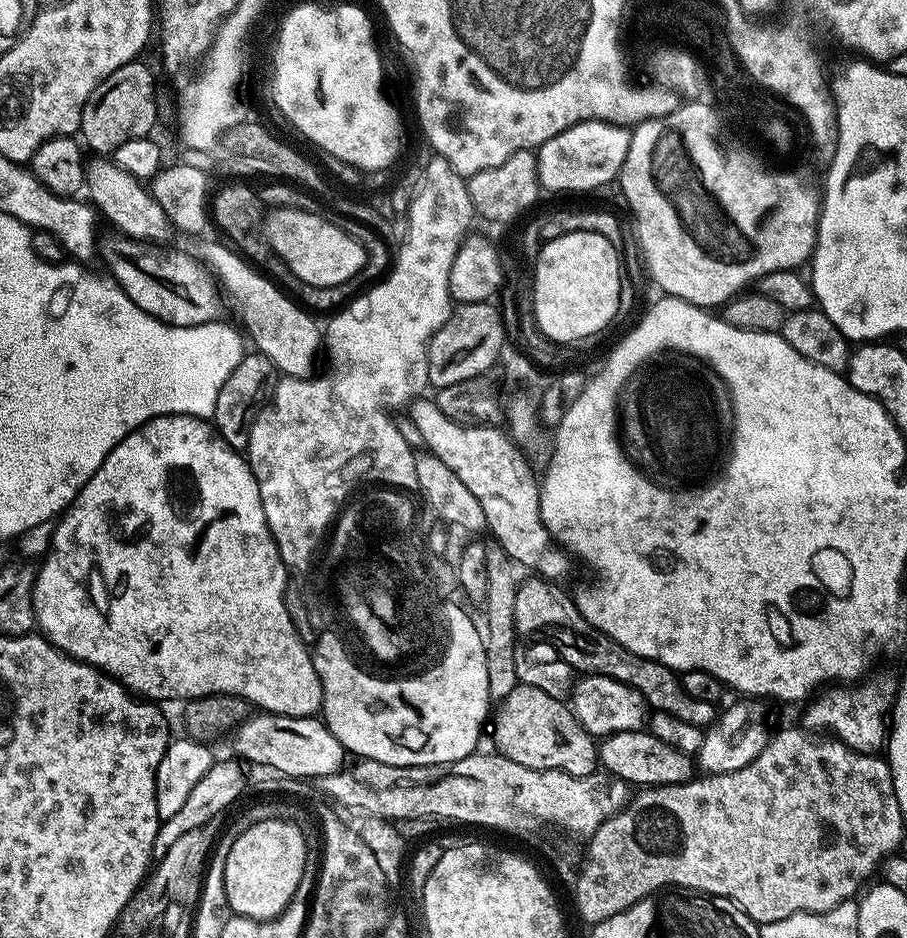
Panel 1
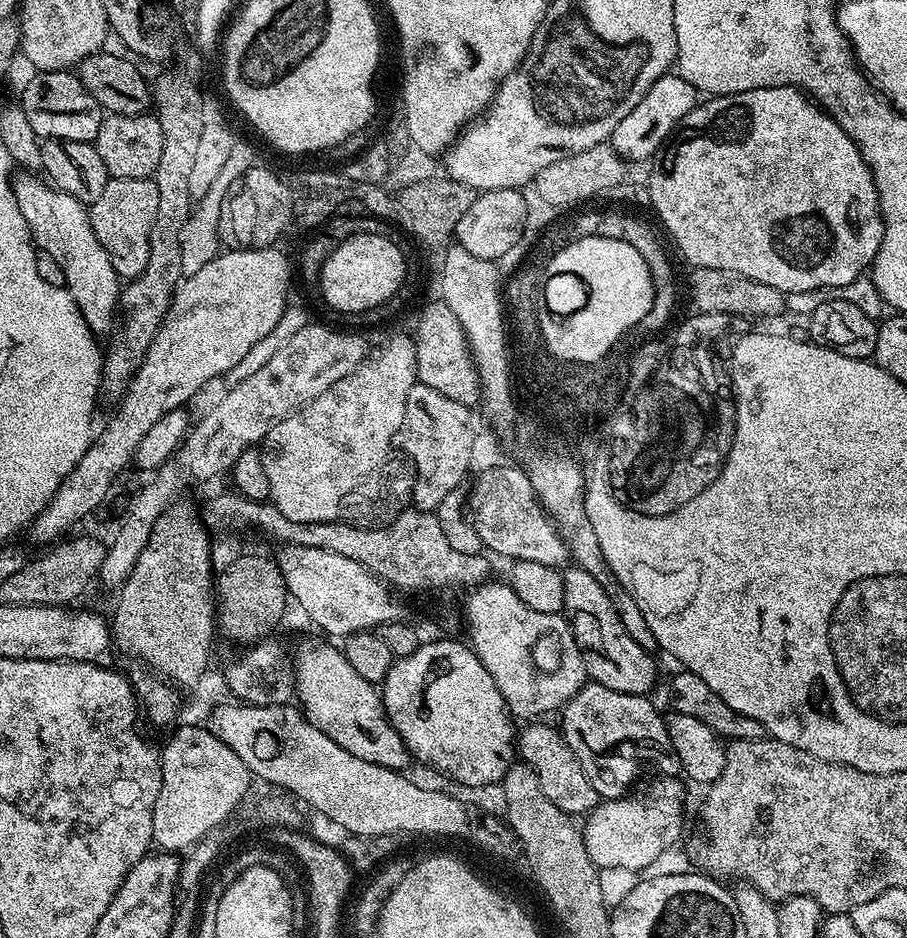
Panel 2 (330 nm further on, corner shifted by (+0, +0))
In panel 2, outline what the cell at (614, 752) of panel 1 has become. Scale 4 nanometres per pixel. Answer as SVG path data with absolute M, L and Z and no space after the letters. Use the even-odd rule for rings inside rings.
M588 682L569 698L559 713L558 727L582 770L586 770L586 778L590 778L597 797L612 800L629 791L636 776L632 760L649 760L668 774L680 772L678 754L670 746L670 734L664 725L665 717L662 712L660 716L650 701L648 696L618 694L618 690L606 690L606 686ZM619 748L628 752L629 757L623 756Z

